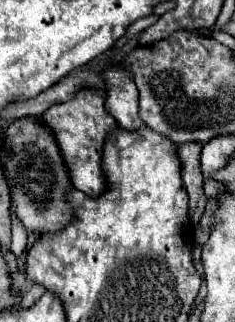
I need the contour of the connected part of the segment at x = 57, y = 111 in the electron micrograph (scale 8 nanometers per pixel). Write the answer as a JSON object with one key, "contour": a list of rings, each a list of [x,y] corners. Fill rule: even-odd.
{"contour":[[[104,89],[80,91],[74,99],[60,105],[52,105],[42,115],[46,117],[46,121],[50,121],[50,125],[54,125],[54,133],[58,133],[58,145],[62,145],[62,155],[66,157],[66,167],[70,169],[72,185],[88,197],[98,197],[108,189],[108,181],[102,171],[102,147],[106,135],[116,129],[116,121],[104,109],[104,93]]]}

